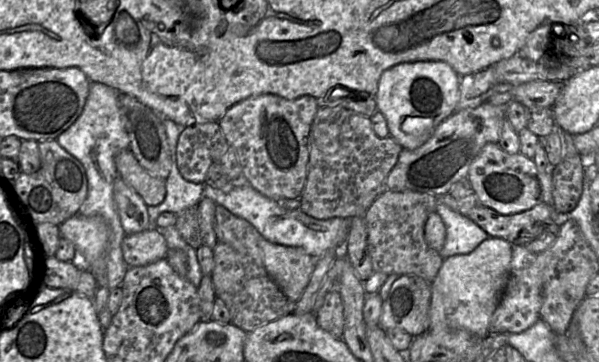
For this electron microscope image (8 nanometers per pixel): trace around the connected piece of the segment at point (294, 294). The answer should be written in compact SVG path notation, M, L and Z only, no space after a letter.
M261 235L258 244L268 275L292 302L297 302L310 281L316 259L301 248L272 243Z

